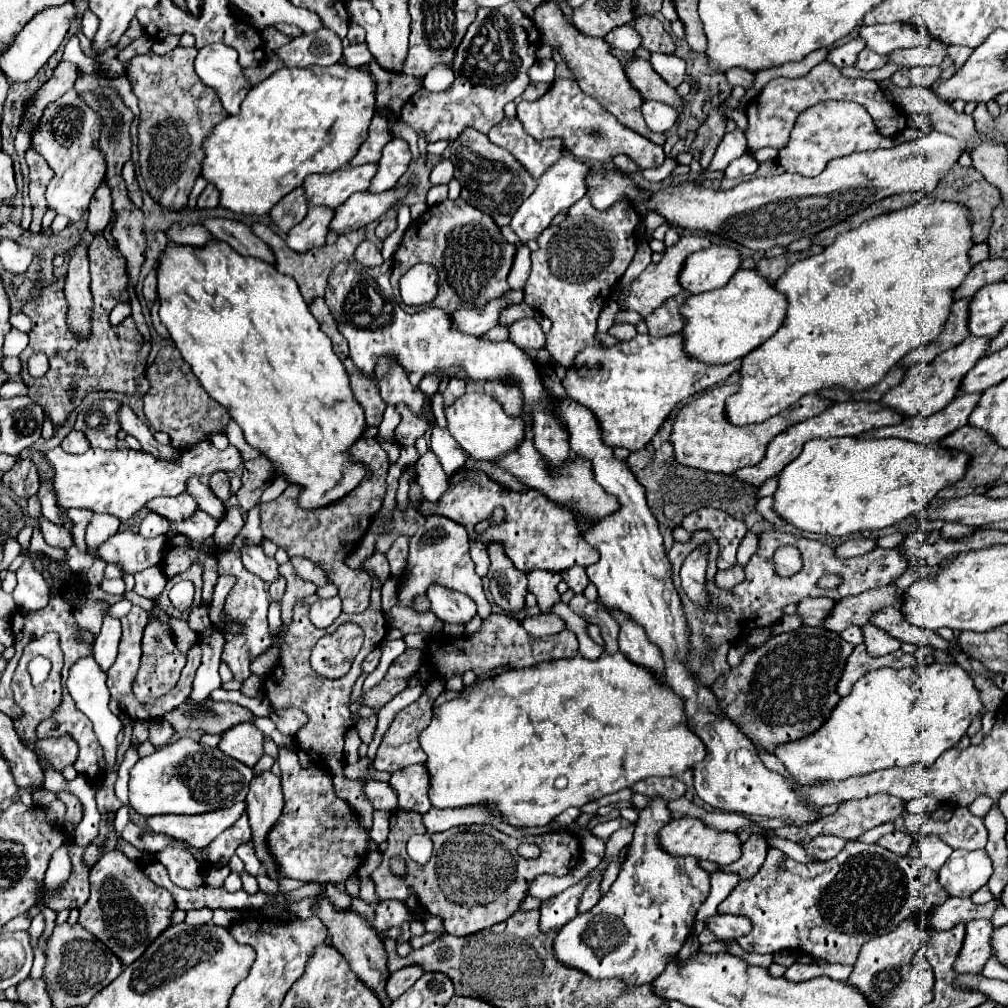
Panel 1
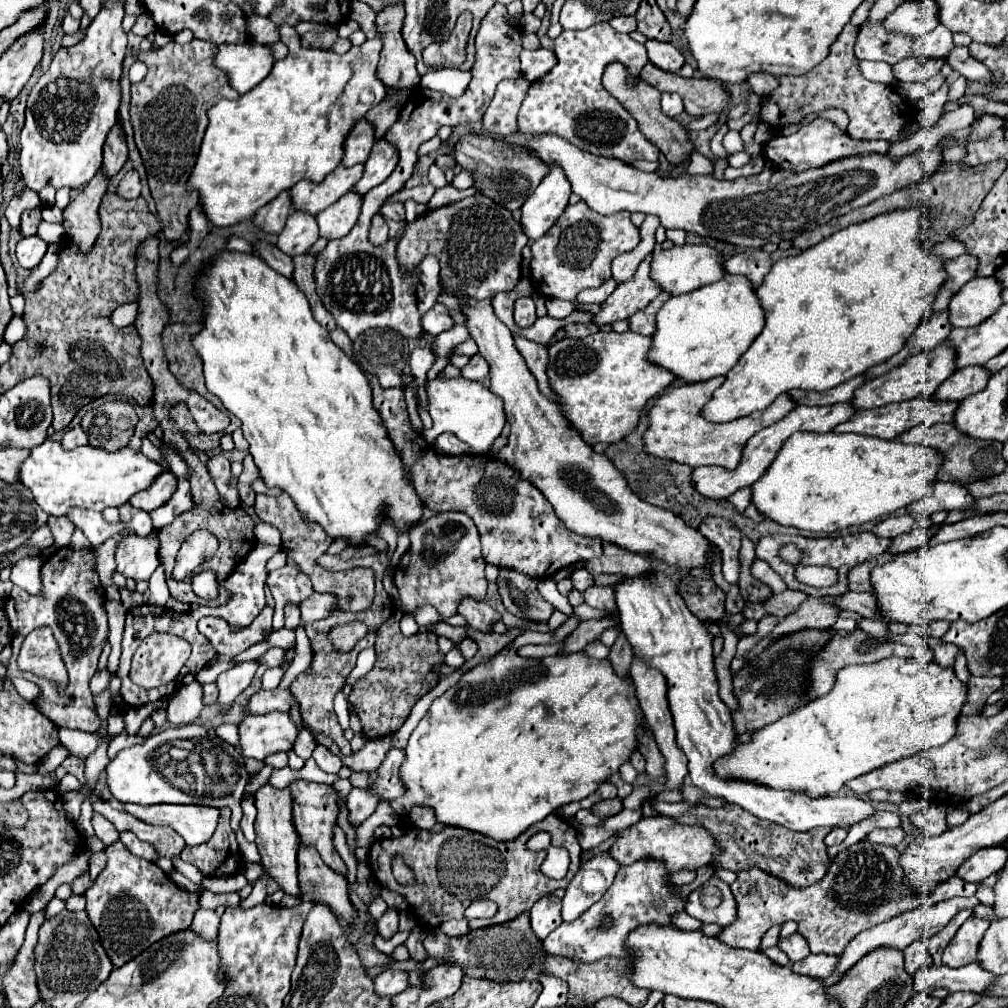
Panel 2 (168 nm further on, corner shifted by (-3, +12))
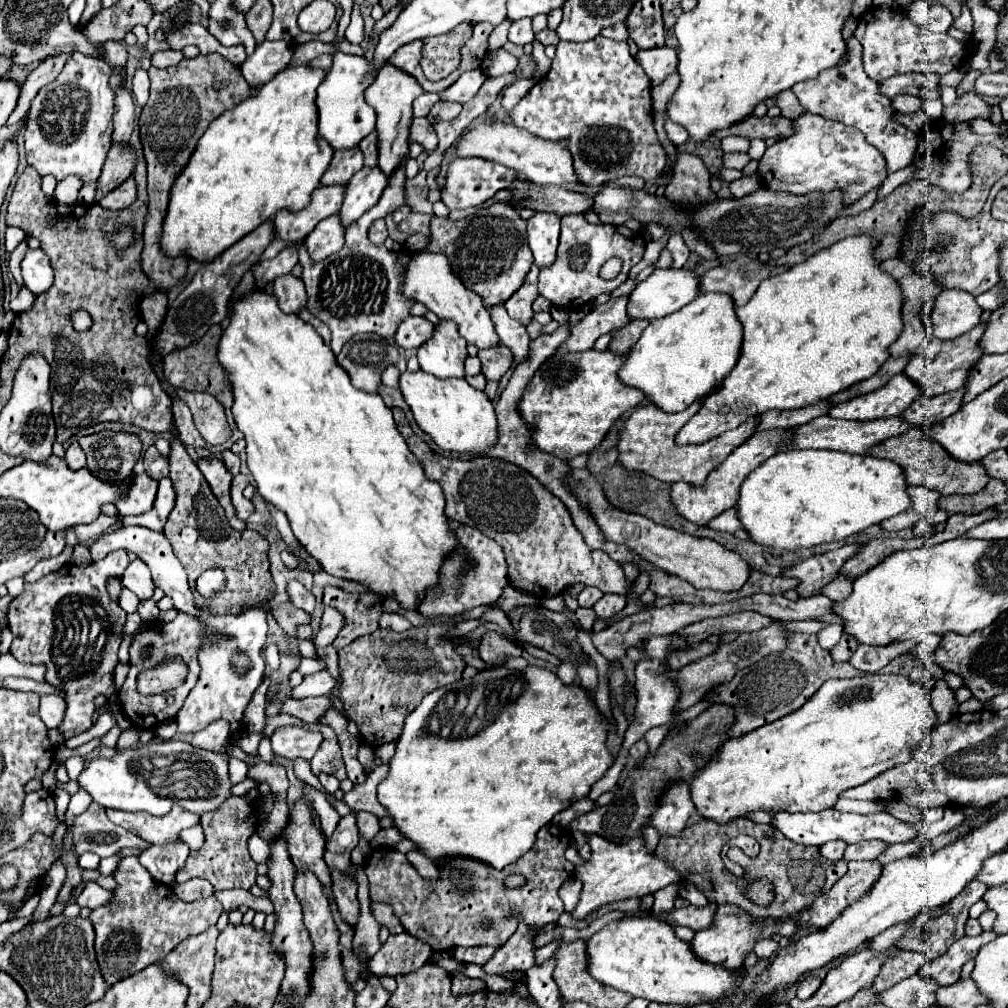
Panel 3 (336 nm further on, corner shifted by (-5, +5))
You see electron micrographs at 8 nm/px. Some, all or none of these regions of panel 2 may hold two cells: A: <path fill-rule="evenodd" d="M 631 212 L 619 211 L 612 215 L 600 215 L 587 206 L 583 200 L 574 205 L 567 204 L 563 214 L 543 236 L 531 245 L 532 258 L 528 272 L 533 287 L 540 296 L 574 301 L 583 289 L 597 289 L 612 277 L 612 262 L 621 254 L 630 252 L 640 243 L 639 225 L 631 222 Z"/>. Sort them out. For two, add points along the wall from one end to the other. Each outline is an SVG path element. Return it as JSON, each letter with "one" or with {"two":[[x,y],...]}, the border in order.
{"A":"one"}

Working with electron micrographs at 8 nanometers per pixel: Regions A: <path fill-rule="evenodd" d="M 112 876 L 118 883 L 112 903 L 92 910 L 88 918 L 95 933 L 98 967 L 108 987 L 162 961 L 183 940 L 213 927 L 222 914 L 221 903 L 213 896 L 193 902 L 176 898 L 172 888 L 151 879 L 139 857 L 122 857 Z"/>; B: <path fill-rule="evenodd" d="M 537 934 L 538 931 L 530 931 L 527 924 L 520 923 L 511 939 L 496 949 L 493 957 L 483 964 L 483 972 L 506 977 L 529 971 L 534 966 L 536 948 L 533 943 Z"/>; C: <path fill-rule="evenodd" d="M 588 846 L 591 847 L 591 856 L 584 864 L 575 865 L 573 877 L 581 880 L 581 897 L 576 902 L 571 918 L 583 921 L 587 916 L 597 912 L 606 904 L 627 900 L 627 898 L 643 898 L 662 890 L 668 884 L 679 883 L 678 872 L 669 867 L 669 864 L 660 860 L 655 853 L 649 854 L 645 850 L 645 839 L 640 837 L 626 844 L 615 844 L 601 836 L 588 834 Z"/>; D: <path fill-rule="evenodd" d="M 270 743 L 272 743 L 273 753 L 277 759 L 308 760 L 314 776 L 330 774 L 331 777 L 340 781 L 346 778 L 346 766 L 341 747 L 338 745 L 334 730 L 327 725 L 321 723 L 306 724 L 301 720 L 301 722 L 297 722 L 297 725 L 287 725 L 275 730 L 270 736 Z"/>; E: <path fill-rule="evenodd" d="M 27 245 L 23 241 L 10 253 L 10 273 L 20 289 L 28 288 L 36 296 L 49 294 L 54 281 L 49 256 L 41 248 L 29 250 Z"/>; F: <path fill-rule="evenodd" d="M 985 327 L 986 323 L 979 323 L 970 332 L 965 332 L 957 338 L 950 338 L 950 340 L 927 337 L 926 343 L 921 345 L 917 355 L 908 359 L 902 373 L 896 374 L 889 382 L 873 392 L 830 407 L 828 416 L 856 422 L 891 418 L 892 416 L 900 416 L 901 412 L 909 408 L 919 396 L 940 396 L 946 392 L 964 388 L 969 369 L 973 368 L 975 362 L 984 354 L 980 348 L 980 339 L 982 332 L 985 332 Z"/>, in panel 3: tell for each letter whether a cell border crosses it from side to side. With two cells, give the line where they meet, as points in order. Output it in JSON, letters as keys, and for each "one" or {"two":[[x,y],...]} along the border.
{"A":"one","B":"one","C":"one","D":{"two":[[297,725],[317,730],[322,736],[322,741],[310,761]]},"E":{"two":[[28,249],[24,253],[19,265],[24,286]]},"F":{"two":[[902,373],[917,384],[922,394]]}}

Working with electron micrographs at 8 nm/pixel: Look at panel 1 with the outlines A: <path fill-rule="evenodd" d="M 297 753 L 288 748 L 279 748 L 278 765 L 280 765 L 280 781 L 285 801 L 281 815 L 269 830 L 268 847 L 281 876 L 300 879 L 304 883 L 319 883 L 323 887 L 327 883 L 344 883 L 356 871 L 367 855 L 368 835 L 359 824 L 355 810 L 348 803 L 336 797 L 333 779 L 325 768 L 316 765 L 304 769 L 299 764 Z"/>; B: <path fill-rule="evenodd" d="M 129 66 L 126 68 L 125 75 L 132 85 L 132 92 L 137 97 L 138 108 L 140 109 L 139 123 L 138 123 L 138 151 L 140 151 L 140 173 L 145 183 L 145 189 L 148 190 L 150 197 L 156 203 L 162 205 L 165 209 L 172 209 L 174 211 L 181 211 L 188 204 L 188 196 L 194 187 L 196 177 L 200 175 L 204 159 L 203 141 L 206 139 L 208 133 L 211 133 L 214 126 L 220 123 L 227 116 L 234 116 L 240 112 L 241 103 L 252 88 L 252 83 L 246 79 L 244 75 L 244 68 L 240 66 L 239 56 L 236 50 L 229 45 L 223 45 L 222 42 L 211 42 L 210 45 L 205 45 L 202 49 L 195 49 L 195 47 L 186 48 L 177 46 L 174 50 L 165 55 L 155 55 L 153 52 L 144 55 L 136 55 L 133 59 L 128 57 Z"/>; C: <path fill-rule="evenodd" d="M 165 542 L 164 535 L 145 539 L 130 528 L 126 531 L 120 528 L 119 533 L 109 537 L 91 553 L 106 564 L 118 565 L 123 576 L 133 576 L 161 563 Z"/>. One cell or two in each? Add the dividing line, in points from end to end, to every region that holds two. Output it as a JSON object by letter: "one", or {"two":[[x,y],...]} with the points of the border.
{"A":"one","B":{"two":[[198,50],[194,59],[195,74],[215,91],[221,105],[229,115]]},"C":"one"}

